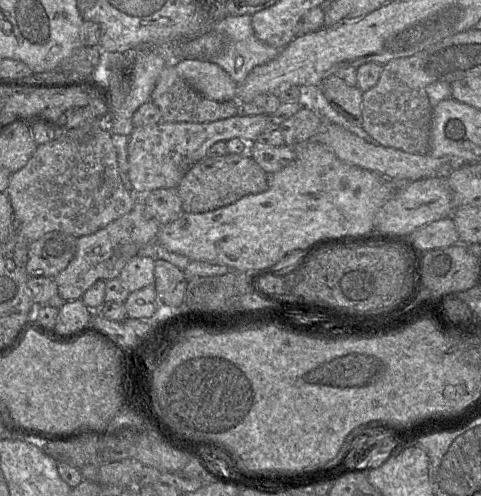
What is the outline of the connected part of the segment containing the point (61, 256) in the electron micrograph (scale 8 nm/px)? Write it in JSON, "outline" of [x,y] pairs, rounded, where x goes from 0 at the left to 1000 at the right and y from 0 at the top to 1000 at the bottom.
{"outline":[[[108,466],[62,490],[54,532],[58,556],[119,556],[152,520],[162,480],[125,466]]]}

